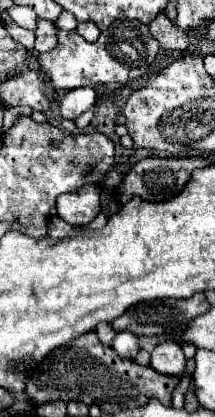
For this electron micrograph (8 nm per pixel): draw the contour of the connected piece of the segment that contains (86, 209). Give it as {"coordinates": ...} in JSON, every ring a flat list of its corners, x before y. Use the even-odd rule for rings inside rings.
{"coordinates":[[97,185,81,187,73,193,63,193,57,199,57,217,73,227,91,223,101,213,101,189]]}

